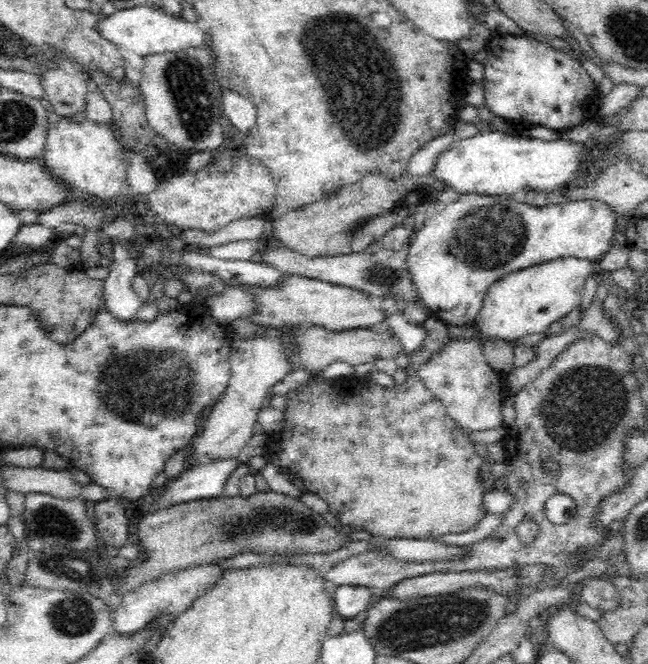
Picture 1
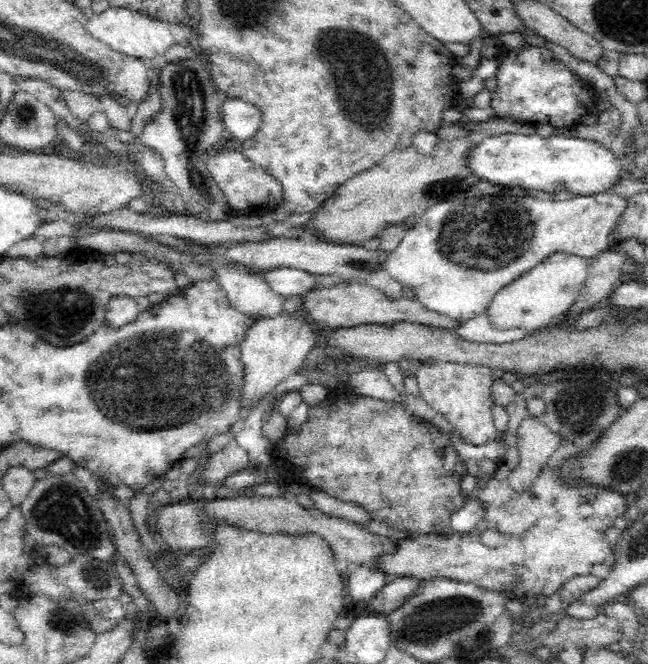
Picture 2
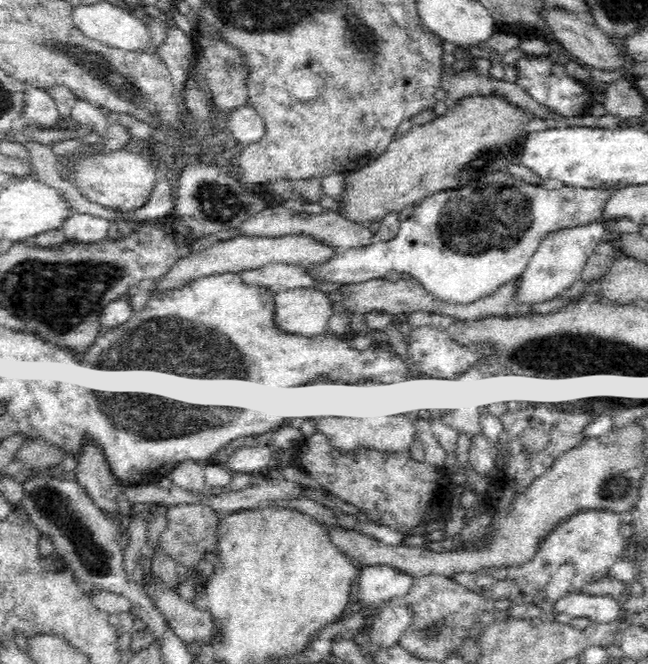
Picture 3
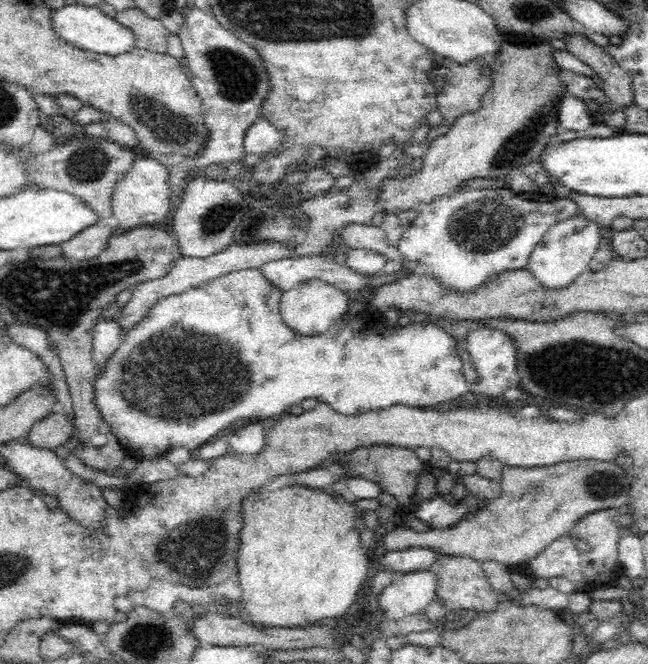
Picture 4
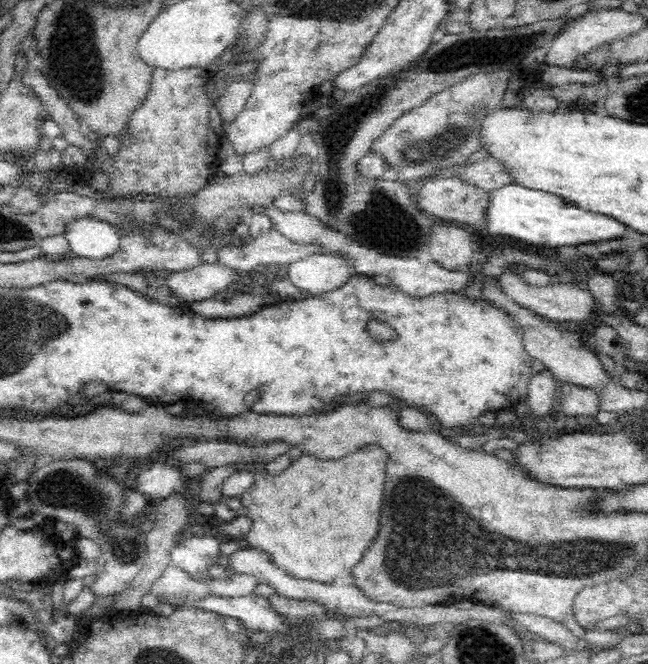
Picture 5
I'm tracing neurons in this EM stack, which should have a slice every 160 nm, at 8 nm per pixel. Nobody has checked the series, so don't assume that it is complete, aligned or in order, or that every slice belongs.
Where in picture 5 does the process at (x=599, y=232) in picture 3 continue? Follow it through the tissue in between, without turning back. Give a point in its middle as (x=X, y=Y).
(x=87, y=238)

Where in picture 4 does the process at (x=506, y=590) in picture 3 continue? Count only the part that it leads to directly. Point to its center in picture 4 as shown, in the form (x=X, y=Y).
(x=598, y=569)

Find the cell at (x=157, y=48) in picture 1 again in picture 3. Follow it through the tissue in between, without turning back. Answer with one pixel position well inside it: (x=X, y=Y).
(x=108, y=24)

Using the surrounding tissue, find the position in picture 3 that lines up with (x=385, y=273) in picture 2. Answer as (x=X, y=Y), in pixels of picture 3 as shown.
(x=385, y=267)

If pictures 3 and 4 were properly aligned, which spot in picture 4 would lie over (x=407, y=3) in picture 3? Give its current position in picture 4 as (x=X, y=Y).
(x=406, y=17)

